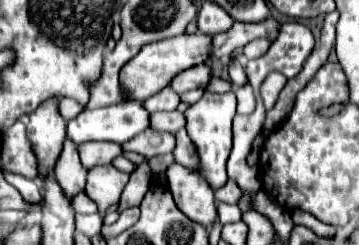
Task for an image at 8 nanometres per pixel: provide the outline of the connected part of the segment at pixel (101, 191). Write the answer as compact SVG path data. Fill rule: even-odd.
M110 164L100 166L100 168L90 168L88 182L86 182L86 194L98 204L100 216L104 216L106 208L116 202L116 196L122 194L126 184L128 184L128 174L116 170Z

